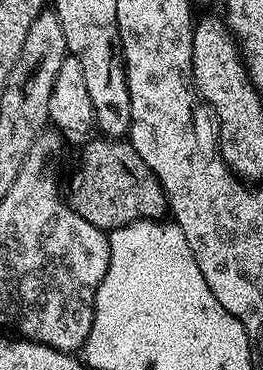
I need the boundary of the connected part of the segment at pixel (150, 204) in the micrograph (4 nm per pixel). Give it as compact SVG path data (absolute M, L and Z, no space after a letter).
M97 138L89 140L78 159L78 168L70 175L68 202L72 210L107 233L137 219L161 220L168 211L166 194L152 169L144 165L144 157L128 141Z

